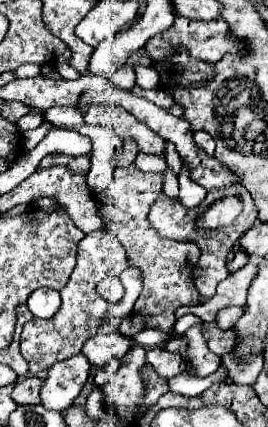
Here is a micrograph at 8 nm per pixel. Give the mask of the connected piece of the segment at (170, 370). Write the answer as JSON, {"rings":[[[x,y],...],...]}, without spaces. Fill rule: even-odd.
{"rings":[[[154,347],[146,353],[146,361],[154,367],[154,371],[164,377],[164,379],[172,379],[180,373],[186,371],[184,359],[180,355],[174,355],[170,351],[166,351],[164,347]]]}

